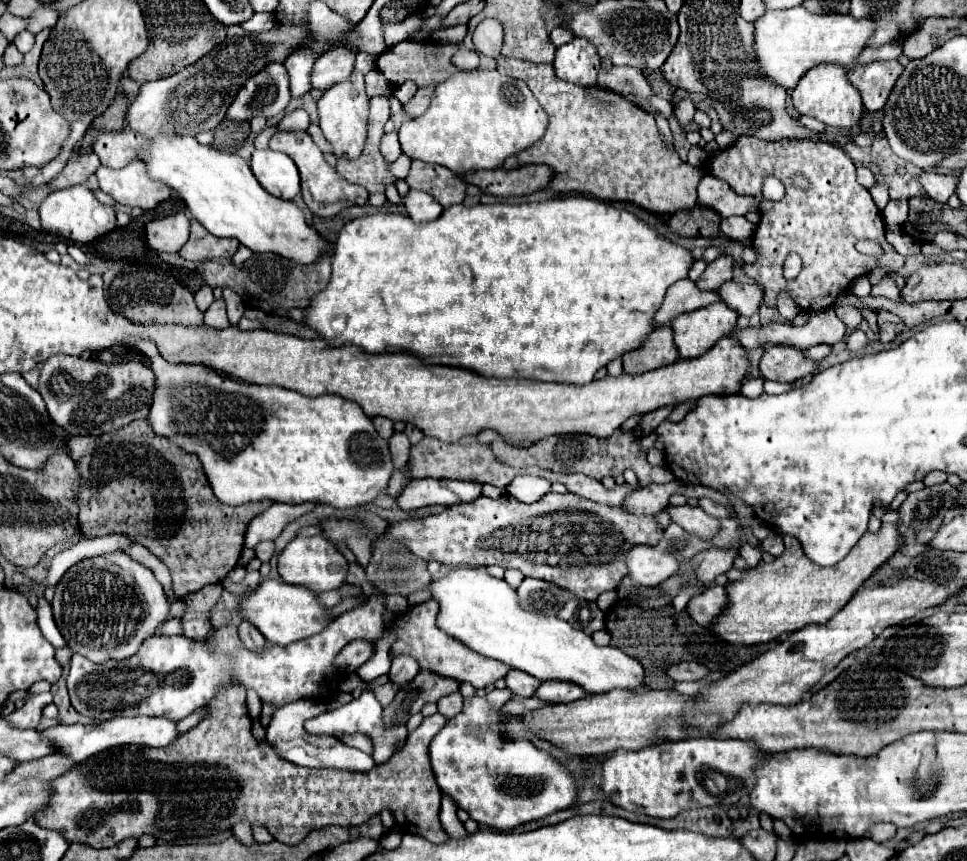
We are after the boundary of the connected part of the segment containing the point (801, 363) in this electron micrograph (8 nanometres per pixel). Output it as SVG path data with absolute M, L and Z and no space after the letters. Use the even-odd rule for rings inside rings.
M768 346L762 360L760 372L766 380L794 384L810 374L814 374L818 362L808 360L804 352L790 346Z

